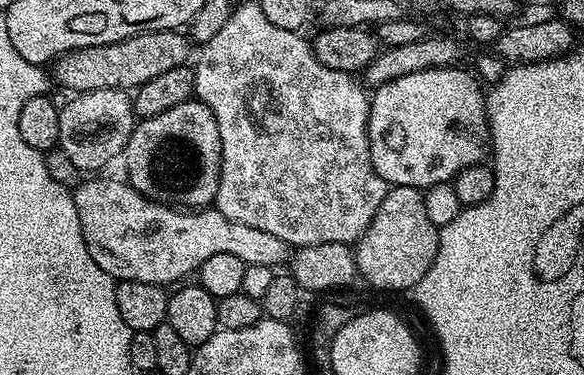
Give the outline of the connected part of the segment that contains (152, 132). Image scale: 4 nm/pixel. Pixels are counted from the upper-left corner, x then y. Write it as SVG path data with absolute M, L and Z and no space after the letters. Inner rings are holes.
M190 100L167 108L167 112L159 112L159 116L140 119L121 156L125 158L129 185L152 202L164 202L174 208L209 208L217 201L221 141L219 124L207 104ZM164 150L169 155L161 154Z

